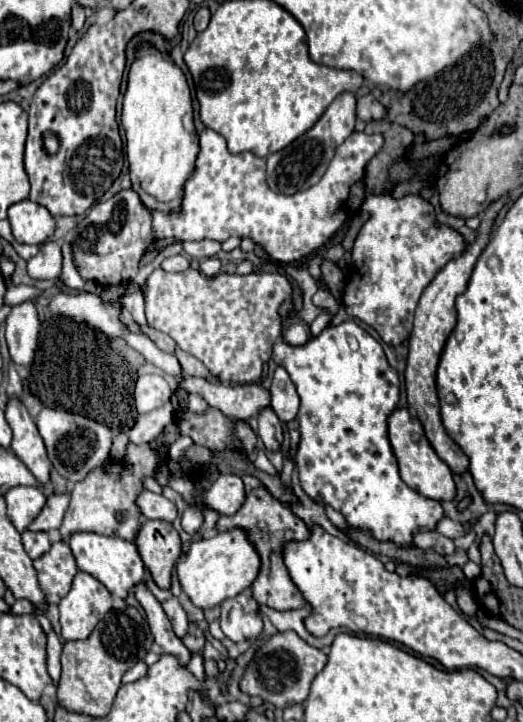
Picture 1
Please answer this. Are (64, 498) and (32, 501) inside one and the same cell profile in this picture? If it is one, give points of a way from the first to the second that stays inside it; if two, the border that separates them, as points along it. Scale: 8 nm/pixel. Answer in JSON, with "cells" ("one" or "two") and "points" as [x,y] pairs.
{"cells":"two","points":[[28,529],[28,526],[32,524],[32,522],[38,517],[38,514],[40,514],[40,512],[44,509],[47,499]]}

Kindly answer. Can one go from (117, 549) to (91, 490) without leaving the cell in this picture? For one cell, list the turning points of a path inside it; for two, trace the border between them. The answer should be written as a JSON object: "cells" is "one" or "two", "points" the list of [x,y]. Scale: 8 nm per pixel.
{"cells":"two","points":[[66,541],[68,536],[74,532],[93,532],[102,536],[121,538],[126,542],[136,543]]}

